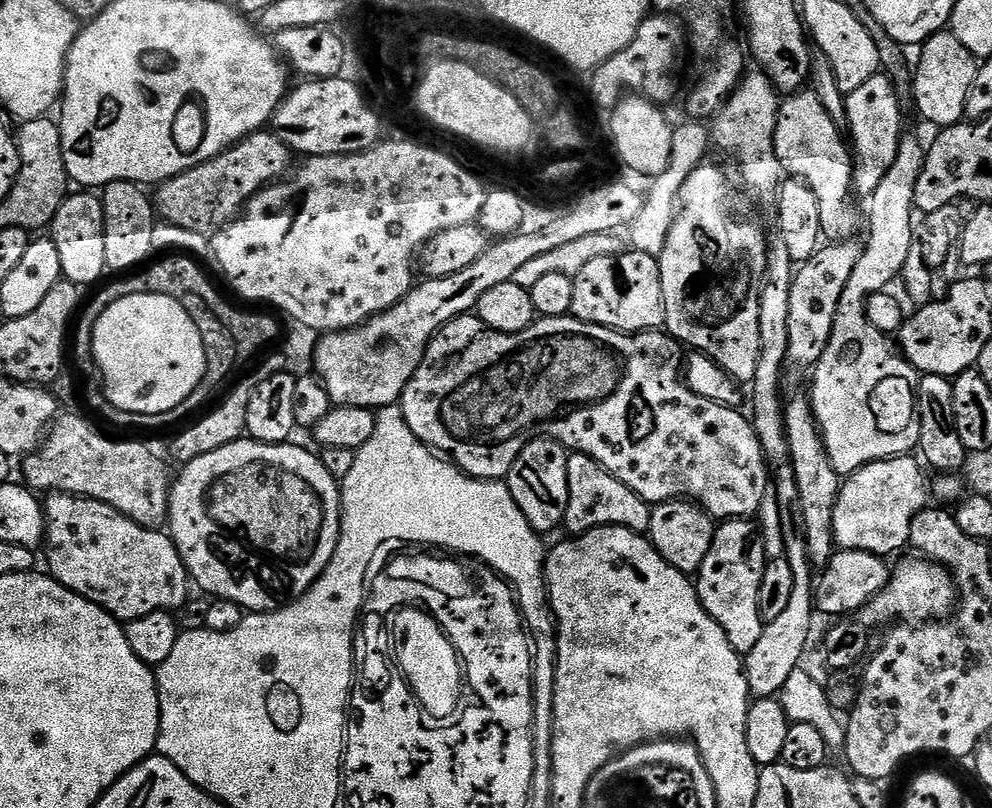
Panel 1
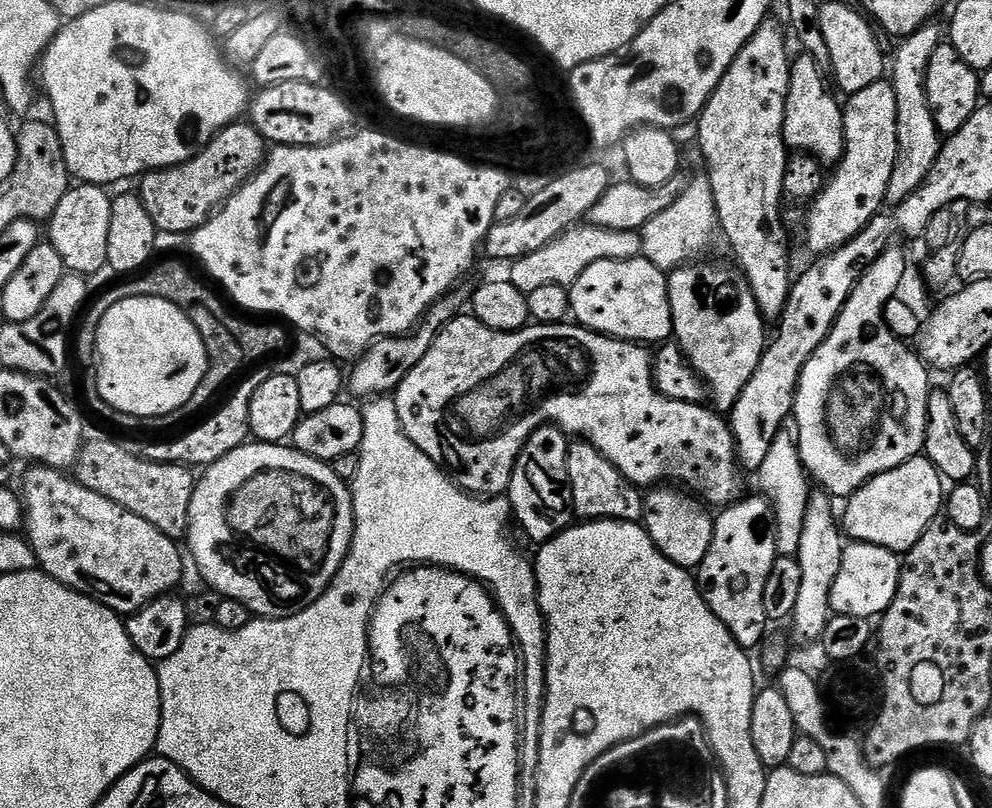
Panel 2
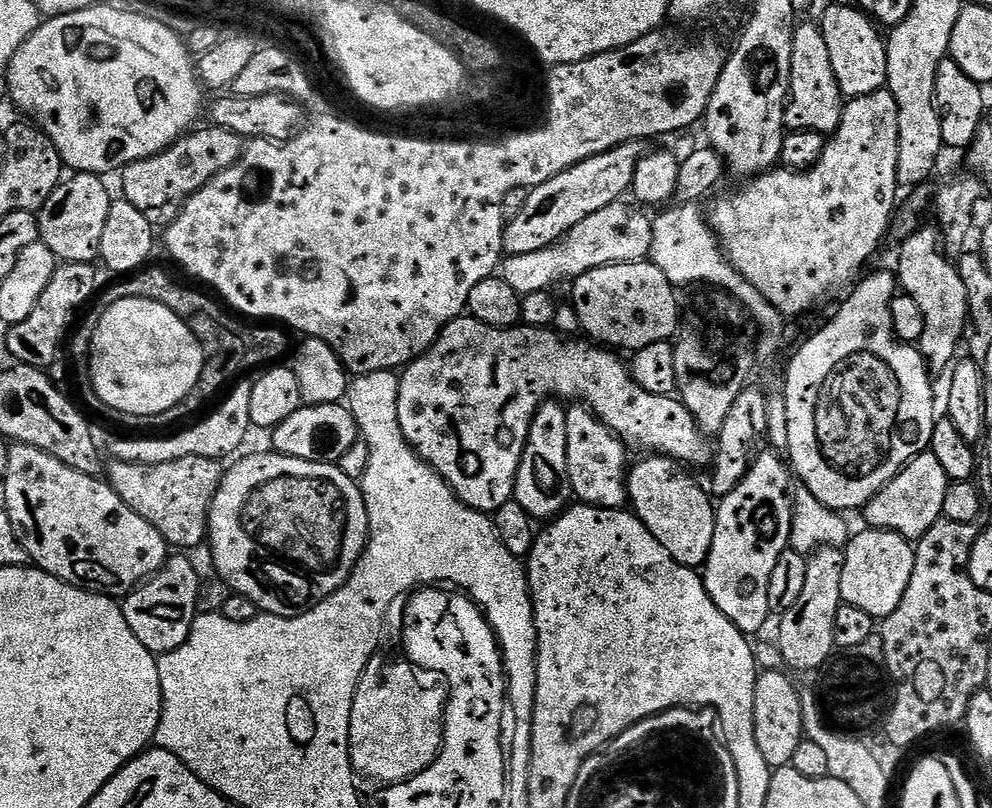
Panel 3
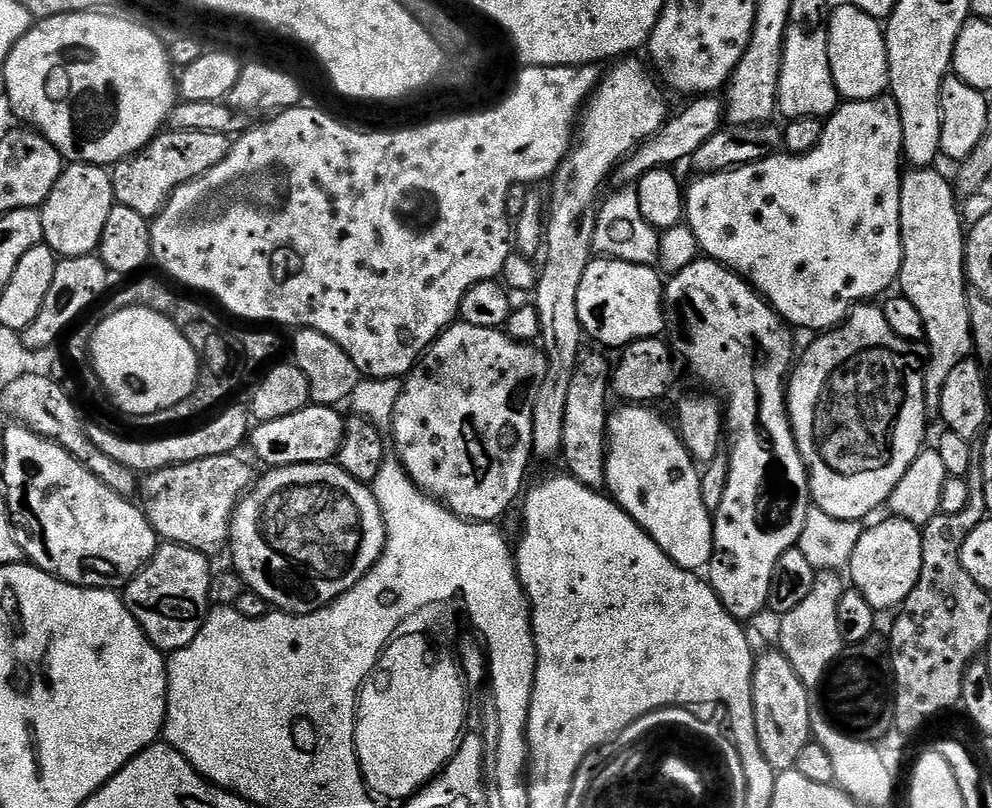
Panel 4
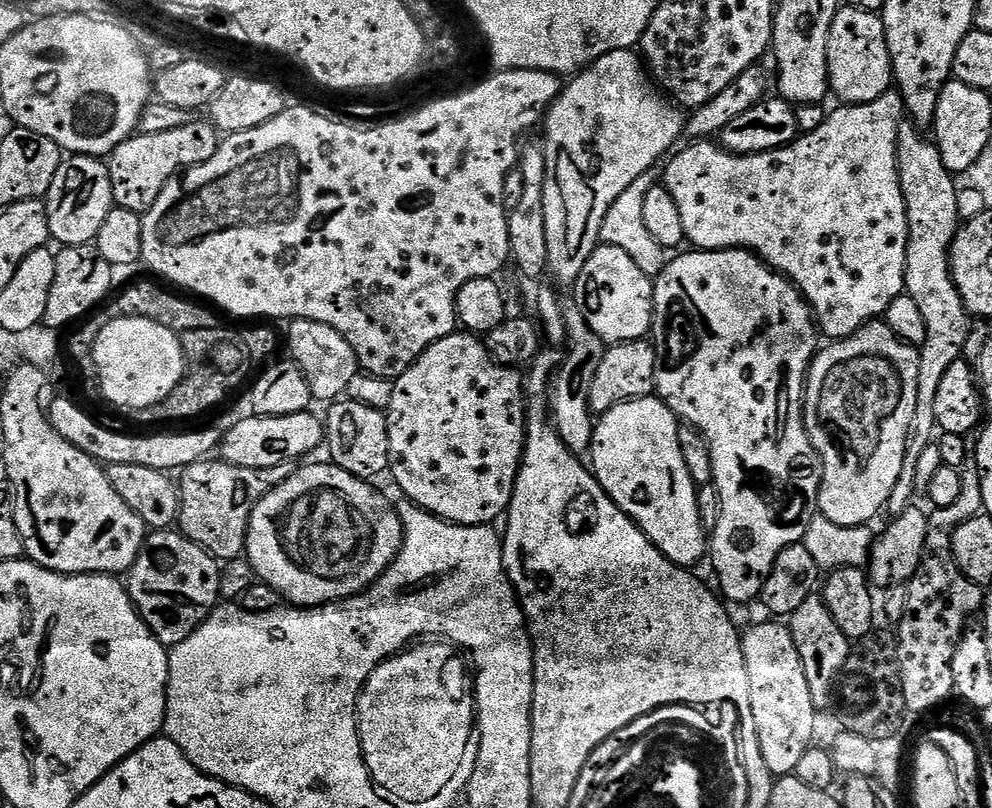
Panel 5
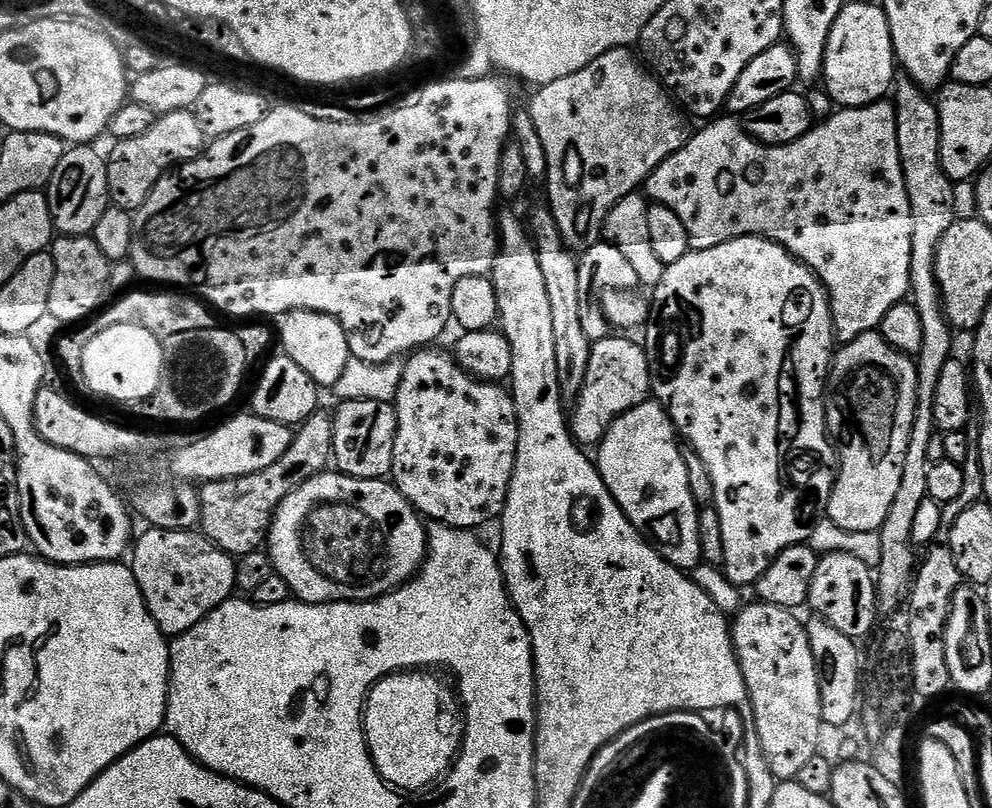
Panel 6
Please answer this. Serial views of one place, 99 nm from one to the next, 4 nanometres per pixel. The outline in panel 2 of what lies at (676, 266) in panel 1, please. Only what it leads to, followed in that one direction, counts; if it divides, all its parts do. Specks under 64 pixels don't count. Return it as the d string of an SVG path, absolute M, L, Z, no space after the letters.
M702 262L693 263L691 266L681 266L668 276L672 331L675 343L680 345L688 363L692 365L697 376L708 385L710 400L715 411L728 414L738 402L740 392L746 386L746 382L750 382L760 361L760 356L764 352L766 321L750 290L747 276L741 274L735 267L732 269L727 268L724 264L700 263Z

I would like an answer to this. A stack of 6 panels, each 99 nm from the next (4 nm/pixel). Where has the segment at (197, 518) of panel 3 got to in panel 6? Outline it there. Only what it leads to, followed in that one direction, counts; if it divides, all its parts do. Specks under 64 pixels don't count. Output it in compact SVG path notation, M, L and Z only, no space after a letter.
M318 410L310 419L305 420L299 425L298 431L293 435L290 450L286 450L286 454L282 454L282 458L278 458L278 462L274 462L274 466L266 466L266 470L262 470L258 474L250 474L242 478L234 478L233 480L209 480L199 489L200 494L200 523L199 531L212 544L216 544L227 552L233 558L239 558L250 554L251 552L259 552L265 547L268 538L268 527L272 524L274 514L278 510L278 506L292 493L298 486L302 486L310 478L319 476L333 463L332 459L332 443L334 442L334 420L331 415L328 416L324 410Z

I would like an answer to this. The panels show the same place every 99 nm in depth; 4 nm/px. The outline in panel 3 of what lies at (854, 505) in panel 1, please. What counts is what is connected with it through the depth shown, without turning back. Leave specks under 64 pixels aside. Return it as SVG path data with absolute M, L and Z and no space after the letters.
M930 450L921 452L869 504L864 505L862 515L868 523L865 525L881 532L897 532L908 541L915 542L943 517L949 483L946 470L942 470L938 458L934 458Z

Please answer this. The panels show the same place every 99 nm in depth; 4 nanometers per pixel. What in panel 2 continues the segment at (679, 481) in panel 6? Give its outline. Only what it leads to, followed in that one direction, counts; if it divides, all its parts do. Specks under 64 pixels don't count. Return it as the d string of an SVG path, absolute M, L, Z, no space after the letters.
M656 486L649 491L652 493L644 496L642 523L654 546L658 546L658 550L666 558L670 558L670 562L689 570L696 570L710 550L714 516L713 513L707 512L709 509L695 495L687 491L679 492L676 488L679 487Z

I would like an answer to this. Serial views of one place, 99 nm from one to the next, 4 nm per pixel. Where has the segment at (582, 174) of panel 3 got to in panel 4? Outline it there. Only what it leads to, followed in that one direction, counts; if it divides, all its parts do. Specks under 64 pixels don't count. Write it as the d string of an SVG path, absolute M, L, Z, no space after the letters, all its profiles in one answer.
M709 94L707 96L697 96L691 101L689 108L684 108L680 113L673 115L654 135L648 140L644 140L628 153L628 157L620 161L619 168L616 169L615 179L624 181L625 185L635 185L650 170L655 168L671 169L672 164L680 164L691 161L692 155L702 146L706 146L706 141L714 138L720 128L726 124L726 104L719 95Z

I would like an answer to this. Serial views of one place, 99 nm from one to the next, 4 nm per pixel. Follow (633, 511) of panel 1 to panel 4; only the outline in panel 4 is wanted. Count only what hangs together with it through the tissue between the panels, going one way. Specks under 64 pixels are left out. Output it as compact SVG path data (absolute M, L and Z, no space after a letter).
M591 350L585 351L572 371L566 397L566 418L562 422L562 460L568 463L567 475L588 488L605 487L608 461L608 396L610 397L610 364Z

